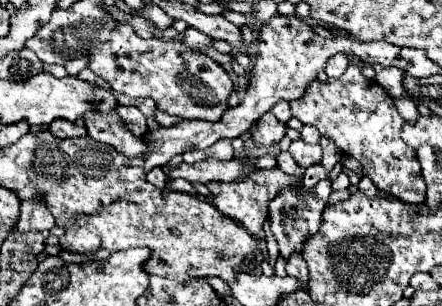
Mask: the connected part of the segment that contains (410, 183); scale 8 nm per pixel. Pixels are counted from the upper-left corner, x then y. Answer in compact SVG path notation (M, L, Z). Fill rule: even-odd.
M350 64L342 78L328 82L316 80L306 90L306 96L292 102L290 108L292 116L302 124L318 128L320 134L330 136L346 156L358 160L362 164L362 172L380 190L414 204L422 204L426 200L426 184L422 180L420 164L412 148L400 138L404 120L398 114L394 100L374 80L366 80L356 64Z

